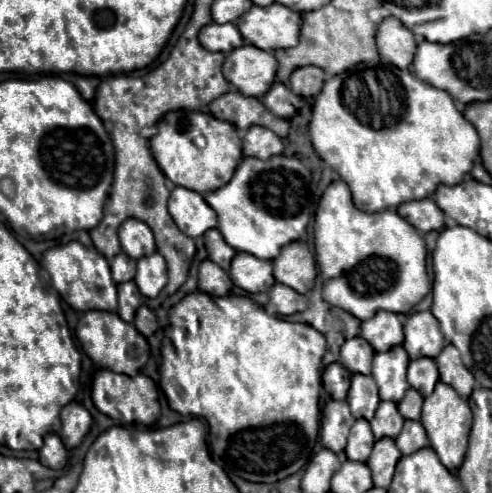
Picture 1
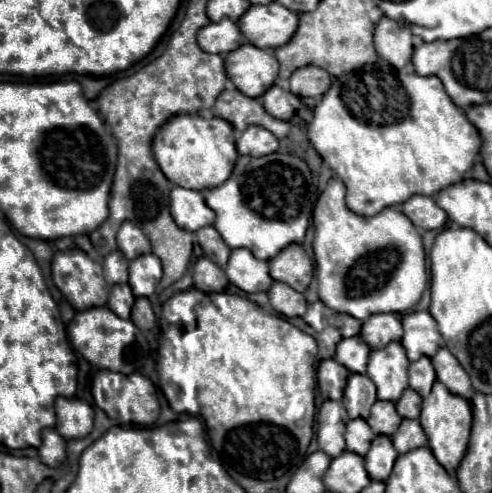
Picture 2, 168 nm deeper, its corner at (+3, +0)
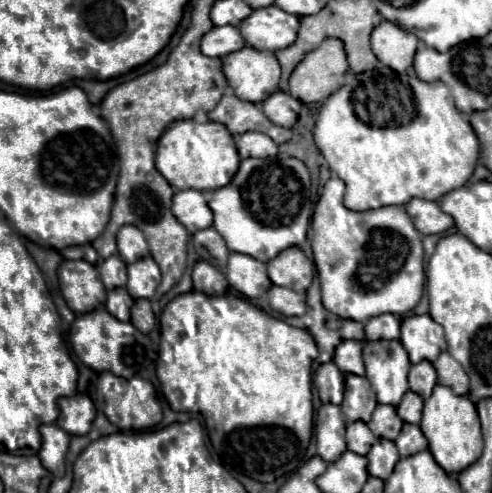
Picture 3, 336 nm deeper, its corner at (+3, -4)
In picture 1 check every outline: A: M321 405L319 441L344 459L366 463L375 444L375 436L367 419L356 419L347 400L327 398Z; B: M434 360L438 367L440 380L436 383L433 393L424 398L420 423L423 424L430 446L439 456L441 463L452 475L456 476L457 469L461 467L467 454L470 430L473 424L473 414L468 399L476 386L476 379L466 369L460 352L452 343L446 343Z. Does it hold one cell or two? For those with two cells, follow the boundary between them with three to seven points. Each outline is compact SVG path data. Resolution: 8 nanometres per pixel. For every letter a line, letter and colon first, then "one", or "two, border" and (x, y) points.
A: two, border (356, 419), (349, 429), (343, 454)
B: two, border (440, 381), (448, 384), (467, 400)

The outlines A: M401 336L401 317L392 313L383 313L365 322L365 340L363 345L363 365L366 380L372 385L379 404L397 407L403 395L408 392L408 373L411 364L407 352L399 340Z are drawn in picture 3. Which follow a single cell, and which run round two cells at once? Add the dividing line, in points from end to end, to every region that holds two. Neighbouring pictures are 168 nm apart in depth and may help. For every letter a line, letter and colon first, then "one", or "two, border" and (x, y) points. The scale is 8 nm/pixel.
A: two, border (365, 340), (382, 339), (398, 340)

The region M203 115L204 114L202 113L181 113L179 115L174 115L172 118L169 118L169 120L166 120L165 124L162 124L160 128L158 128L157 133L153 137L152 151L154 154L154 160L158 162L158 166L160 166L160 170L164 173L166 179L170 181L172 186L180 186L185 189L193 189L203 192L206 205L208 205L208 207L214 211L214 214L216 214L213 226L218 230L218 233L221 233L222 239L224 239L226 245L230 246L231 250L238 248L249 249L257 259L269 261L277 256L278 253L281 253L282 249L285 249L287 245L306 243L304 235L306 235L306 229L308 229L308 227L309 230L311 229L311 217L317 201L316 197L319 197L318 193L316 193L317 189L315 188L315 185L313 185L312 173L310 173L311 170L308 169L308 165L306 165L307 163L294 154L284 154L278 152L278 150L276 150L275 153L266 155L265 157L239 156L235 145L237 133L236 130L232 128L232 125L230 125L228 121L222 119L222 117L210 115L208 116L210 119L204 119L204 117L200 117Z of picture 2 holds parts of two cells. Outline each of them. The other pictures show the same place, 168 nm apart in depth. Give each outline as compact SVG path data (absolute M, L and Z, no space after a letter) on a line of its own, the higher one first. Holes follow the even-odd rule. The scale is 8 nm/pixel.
M181 113L174 115L158 128L153 137L152 151L154 160L172 186L203 191L222 185L233 172L236 160L239 159L236 150L236 130L222 117L208 116L204 119L202 113Z
M270 153L265 157L239 156L230 178L222 185L203 190L206 205L216 214L213 226L221 233L230 249L249 249L254 257L269 261L281 253L287 245L304 244L306 229L311 229L311 217L316 203L317 189L313 185L312 173L307 163L294 154Z

